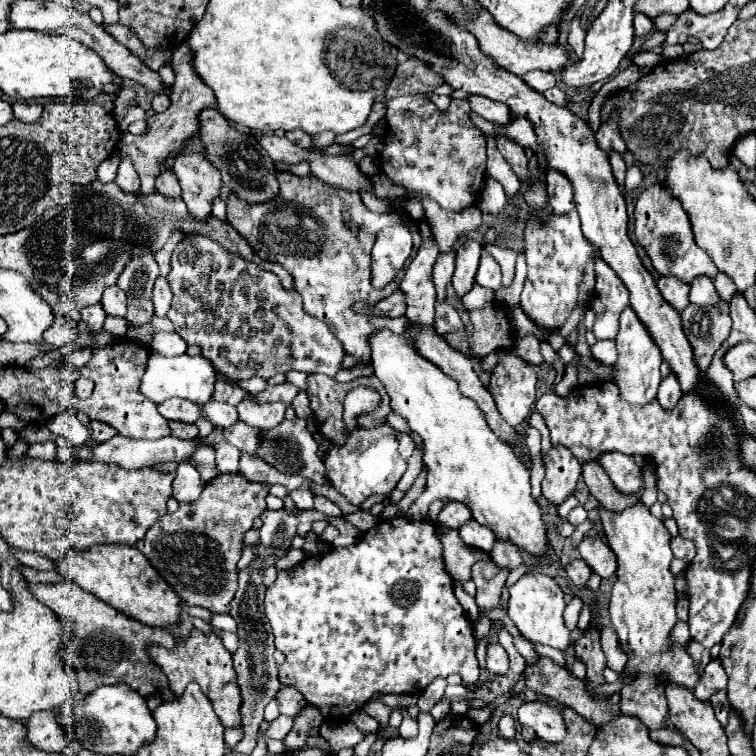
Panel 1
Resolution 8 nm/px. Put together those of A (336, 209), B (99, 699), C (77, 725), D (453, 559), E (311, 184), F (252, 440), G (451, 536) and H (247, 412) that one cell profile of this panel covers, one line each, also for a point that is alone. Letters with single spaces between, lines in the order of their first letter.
A E
B C
D G
F
H

